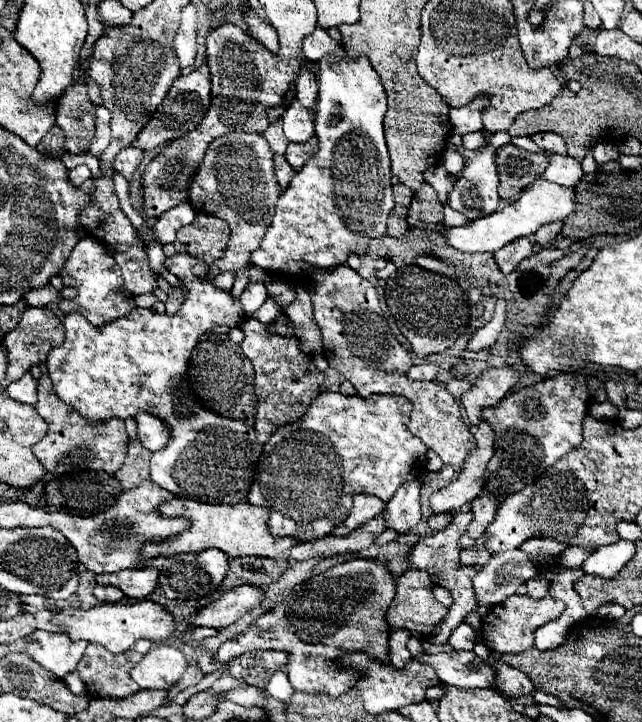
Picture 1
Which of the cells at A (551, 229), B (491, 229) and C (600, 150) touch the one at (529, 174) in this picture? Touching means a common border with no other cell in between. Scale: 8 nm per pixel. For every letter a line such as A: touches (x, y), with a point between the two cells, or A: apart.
A: apart
B: touches (534, 180)
C: apart

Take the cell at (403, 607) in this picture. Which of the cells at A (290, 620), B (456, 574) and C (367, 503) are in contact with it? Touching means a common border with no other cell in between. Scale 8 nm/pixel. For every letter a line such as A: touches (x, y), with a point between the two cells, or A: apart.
A: touches (390, 606)
B: touches (426, 573)
C: apart

